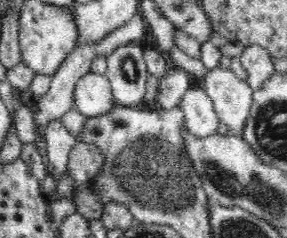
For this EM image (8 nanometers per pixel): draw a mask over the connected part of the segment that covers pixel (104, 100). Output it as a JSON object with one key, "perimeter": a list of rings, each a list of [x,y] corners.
{"perimeter":[[[93,70],[76,81],[73,96],[75,110],[87,118],[106,115],[117,106],[107,76]]]}

